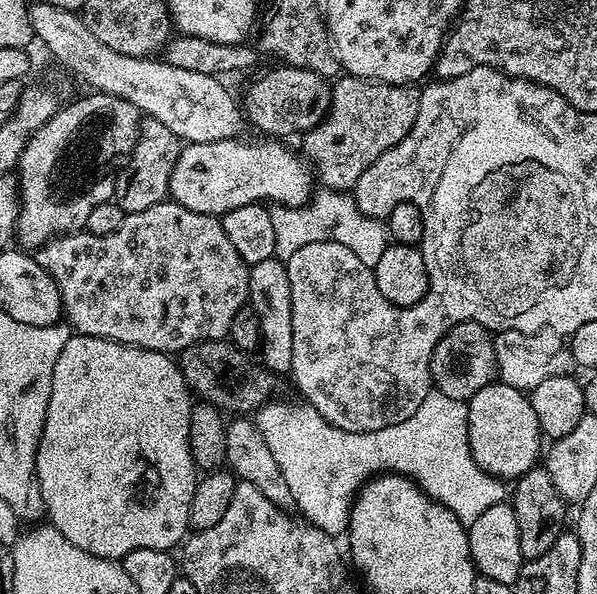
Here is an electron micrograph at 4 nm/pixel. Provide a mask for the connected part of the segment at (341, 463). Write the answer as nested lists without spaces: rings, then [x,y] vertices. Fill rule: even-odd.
[[[432,392],[421,400],[421,408],[409,416],[409,420],[401,420],[401,424],[393,424],[389,428],[377,428],[373,432],[345,432],[333,424],[329,424],[316,412],[314,408],[302,401],[279,402],[272,400],[266,402],[260,410],[254,411],[253,421],[265,436],[265,444],[269,444],[269,452],[273,452],[277,465],[289,484],[289,492],[295,501],[294,509],[310,525],[324,530],[332,536],[346,535],[347,525],[351,519],[351,505],[355,503],[355,495],[369,479],[384,472],[401,474],[418,484],[434,502],[439,502],[463,526],[471,526],[481,512],[493,508],[493,504],[504,501],[509,490],[500,479],[487,474],[477,464],[470,452],[467,442],[467,402],[453,400],[453,396],[445,396]]]

